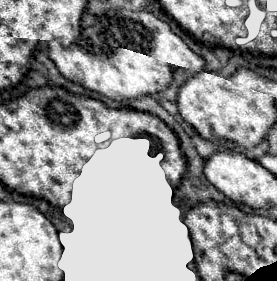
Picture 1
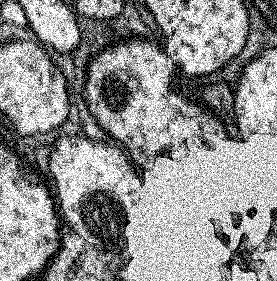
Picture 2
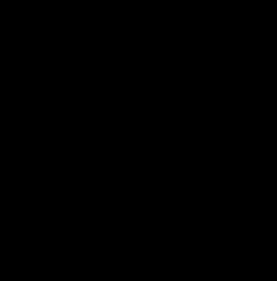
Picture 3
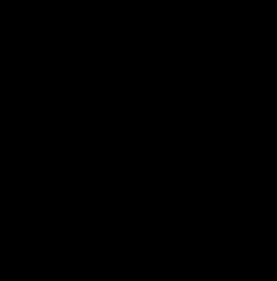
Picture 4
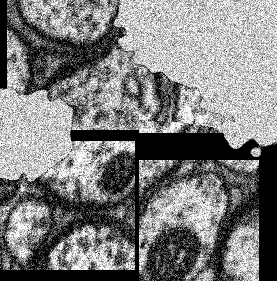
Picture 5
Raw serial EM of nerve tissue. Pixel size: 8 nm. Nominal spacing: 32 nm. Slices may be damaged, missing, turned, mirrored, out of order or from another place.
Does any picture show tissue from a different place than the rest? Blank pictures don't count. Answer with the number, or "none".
none

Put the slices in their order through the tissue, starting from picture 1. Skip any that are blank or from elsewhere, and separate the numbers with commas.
1, 2, 5

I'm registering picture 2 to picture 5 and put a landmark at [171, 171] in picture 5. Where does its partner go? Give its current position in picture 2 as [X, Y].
[105, 132]

